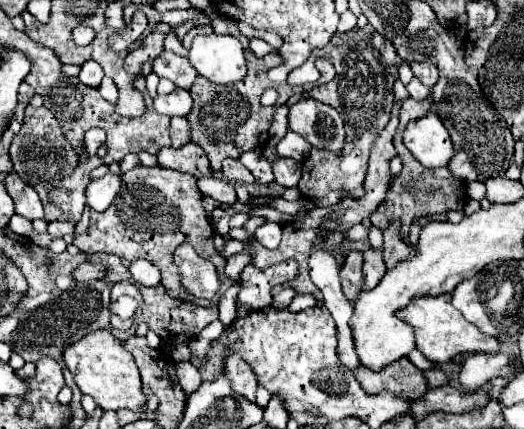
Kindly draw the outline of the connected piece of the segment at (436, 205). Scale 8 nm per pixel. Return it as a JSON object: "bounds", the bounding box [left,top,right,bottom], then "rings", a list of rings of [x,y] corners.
{"bounds":[370,127,466,243],"rings":[[[402,127],[396,133],[394,145],[396,145],[397,155],[402,157],[404,169],[402,173],[392,178],[388,193],[386,193],[386,201],[376,209],[376,213],[370,217],[372,225],[376,225],[378,229],[386,229],[394,219],[400,219],[402,227],[400,227],[400,235],[402,239],[408,243],[408,231],[414,221],[418,217],[426,217],[426,215],[434,215],[434,213],[442,213],[442,211],[450,211],[450,209],[464,209],[466,203],[466,185],[456,179],[448,167],[440,167],[440,169],[428,169],[424,165],[420,165],[412,153],[408,149],[404,149],[404,143],[400,139],[402,135]]]}

